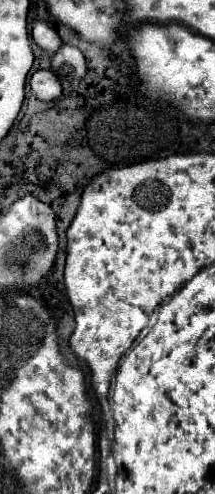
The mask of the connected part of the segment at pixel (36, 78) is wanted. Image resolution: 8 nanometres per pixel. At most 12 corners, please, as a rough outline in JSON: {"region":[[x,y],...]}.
{"region":[[38,69],[30,77],[30,89],[42,101],[60,97],[56,75]]}

